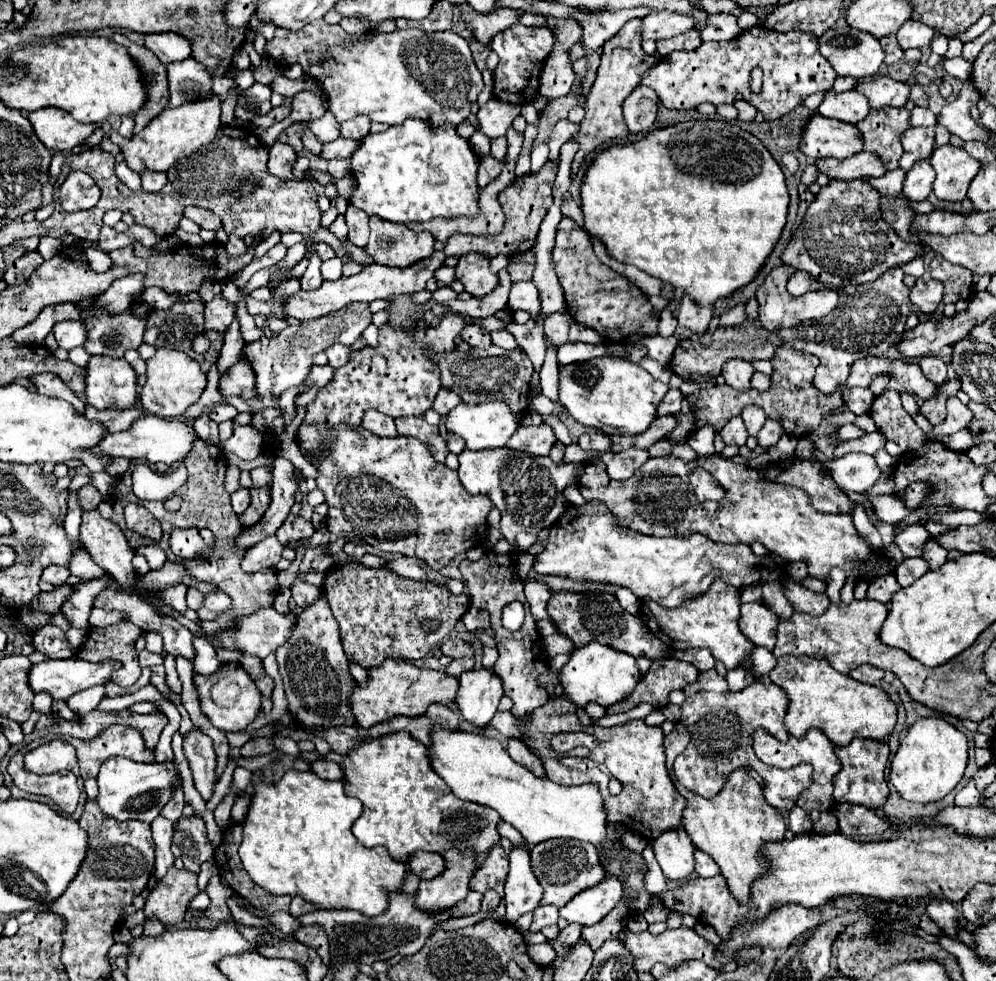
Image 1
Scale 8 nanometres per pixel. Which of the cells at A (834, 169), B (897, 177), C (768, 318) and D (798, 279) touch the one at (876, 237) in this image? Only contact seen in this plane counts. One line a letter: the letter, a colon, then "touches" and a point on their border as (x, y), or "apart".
A: touches (846, 179)
B: touches (874, 188)
C: touches (790, 265)
D: touches (809, 274)

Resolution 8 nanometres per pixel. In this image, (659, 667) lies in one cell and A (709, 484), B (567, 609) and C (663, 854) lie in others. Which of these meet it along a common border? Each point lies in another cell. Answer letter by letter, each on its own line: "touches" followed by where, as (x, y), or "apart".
A: apart
B: touches (659, 657)
C: apart

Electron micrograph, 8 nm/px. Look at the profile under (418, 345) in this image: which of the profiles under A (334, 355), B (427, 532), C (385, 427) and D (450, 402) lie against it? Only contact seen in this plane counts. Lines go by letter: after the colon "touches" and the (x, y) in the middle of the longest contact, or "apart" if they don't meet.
A: touches (346, 362)
B: touches (332, 428)
C: touches (378, 411)
D: touches (435, 397)

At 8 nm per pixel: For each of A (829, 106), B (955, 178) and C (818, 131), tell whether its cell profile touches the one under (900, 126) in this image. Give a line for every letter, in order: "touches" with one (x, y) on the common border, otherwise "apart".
A: touches (865, 117)
B: apart
C: touches (861, 136)

